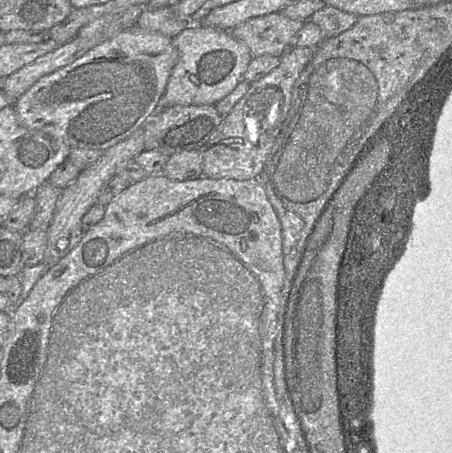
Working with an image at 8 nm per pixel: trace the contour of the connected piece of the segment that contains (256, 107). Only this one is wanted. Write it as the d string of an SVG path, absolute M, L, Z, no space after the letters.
M315 47L287 49L279 65L264 78L250 83L246 94L225 116L208 142L200 150L203 157L203 176L212 179L249 180L259 178L290 108L295 81L312 61Z

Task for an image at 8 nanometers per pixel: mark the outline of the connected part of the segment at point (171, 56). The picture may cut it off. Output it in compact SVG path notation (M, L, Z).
M134 25L98 44L72 63L41 77L14 102L20 124L60 139L71 148L105 151L127 138L160 109L178 51L172 39Z

